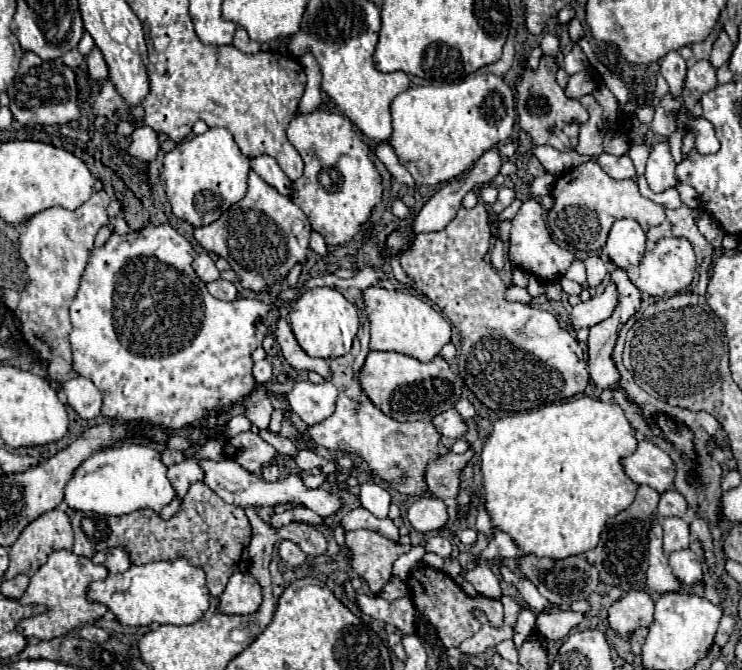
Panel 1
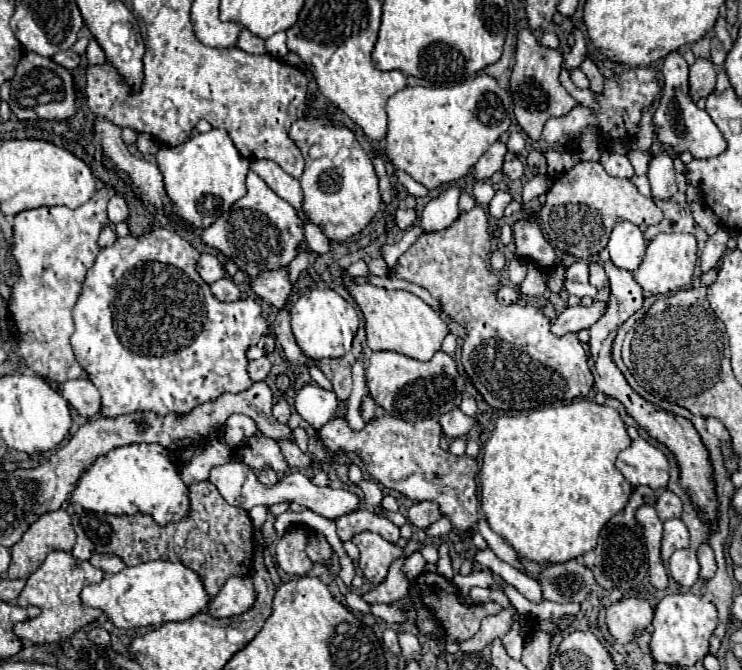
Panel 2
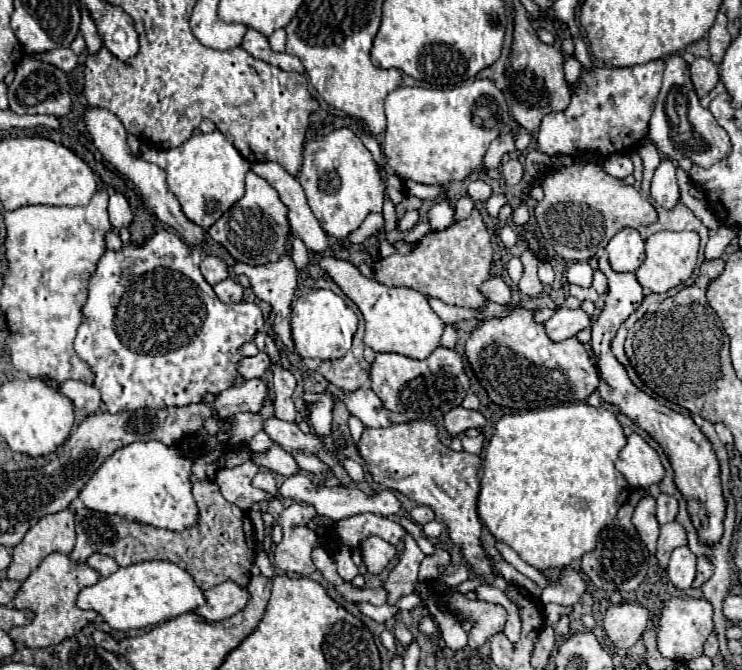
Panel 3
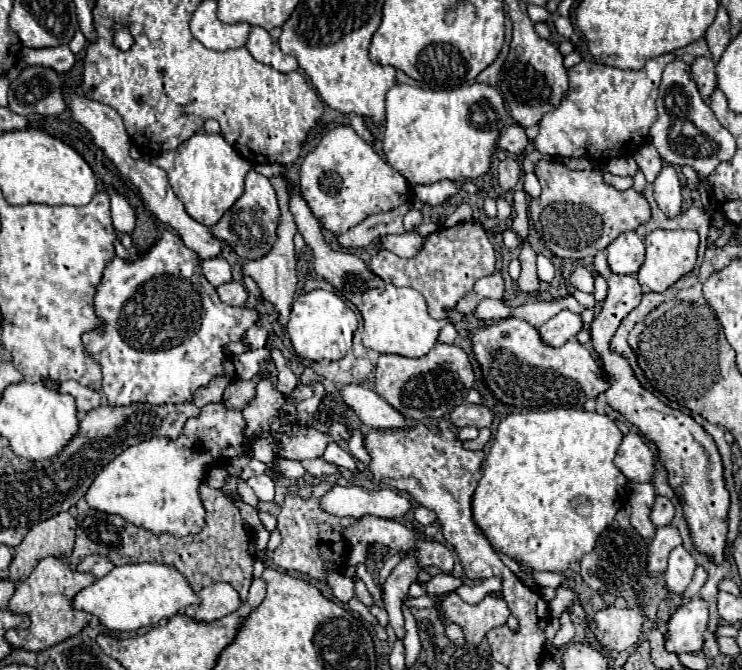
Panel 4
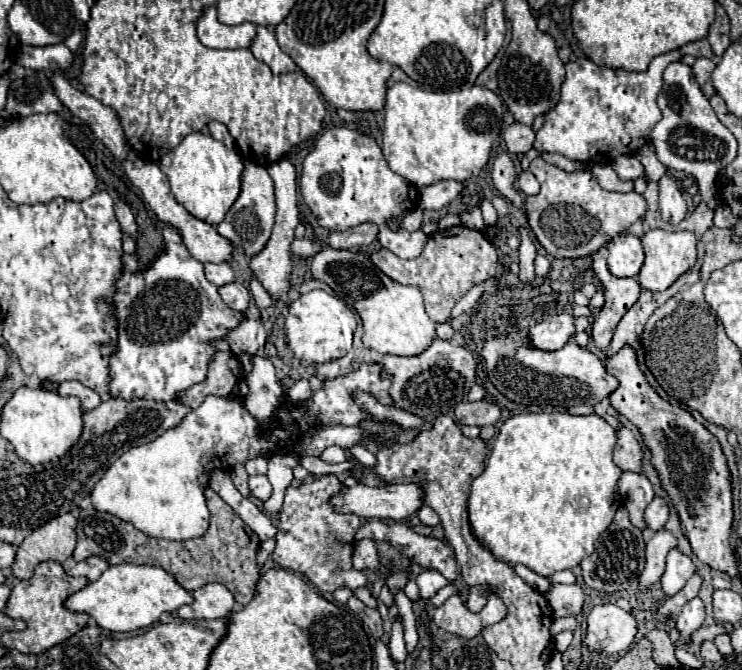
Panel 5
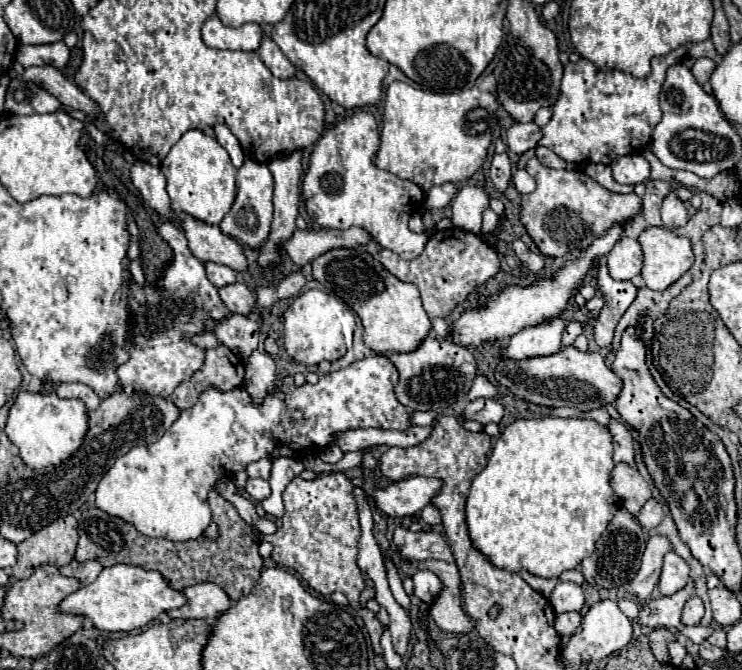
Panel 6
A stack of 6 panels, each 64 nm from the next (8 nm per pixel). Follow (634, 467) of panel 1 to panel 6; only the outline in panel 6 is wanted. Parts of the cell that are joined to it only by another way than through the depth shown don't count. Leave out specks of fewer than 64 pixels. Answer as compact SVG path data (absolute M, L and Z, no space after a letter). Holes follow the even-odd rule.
M612 420L608 430L614 436L614 462L626 462L628 466L636 466L634 456L636 456L636 448L634 448L634 438L628 426L620 424L618 420Z

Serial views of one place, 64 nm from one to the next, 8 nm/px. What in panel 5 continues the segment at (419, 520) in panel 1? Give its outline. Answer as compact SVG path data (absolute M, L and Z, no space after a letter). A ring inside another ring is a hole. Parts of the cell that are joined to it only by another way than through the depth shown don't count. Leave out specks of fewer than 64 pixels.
M422 506L422 508L418 510L418 518L420 518L420 522L426 524L426 526L436 526L436 524L440 524L438 514L436 514L430 506Z

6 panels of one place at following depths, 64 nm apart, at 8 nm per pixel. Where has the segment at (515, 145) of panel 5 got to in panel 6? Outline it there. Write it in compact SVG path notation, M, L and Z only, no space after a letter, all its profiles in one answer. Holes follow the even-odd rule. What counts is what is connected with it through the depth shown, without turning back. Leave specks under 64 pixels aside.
M516 122L506 132L508 150L514 154L524 154L526 150L536 148L538 140L540 140L540 128L534 122L528 122L528 124Z

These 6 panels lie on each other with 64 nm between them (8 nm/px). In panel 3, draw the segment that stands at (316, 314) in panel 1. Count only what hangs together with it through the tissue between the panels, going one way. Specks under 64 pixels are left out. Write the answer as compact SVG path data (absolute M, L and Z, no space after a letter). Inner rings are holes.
M312 290L292 304L292 338L296 352L302 358L334 360L342 358L352 347L358 328L356 312L332 290Z

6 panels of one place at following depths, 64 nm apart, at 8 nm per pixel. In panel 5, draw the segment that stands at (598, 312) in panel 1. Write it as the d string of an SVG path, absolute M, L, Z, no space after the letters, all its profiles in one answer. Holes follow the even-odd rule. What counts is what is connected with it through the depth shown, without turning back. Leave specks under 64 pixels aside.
M568 312L552 314L528 328L530 344L540 350L560 350L574 336L574 316Z

